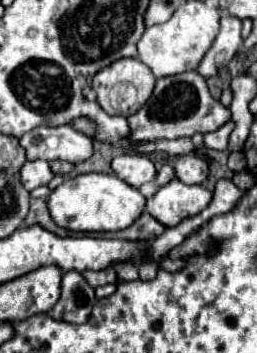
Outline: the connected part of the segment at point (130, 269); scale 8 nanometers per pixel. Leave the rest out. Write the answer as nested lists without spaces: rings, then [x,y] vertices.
[[[115,264],[115,272],[119,276],[119,282],[131,282],[137,280],[137,264]]]

